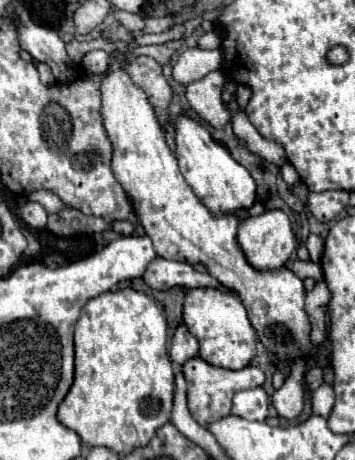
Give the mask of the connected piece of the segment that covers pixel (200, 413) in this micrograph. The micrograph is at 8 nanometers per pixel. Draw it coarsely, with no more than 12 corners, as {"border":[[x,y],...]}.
{"border":[[201,357],[183,365],[187,405],[205,427],[231,413],[241,389],[261,387],[259,367],[229,371]]}

